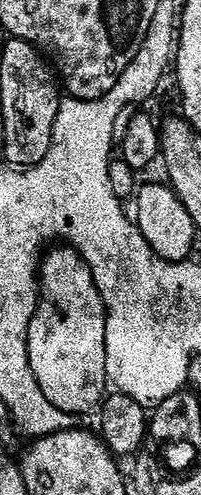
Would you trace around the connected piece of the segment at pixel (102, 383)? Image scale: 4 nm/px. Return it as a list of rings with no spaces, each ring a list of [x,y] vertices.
[[[61,244],[53,249],[44,255],[39,267],[37,310],[29,325],[29,363],[39,388],[43,388],[43,396],[47,396],[47,400],[51,400],[55,408],[80,416],[93,405],[94,409],[107,394],[105,305],[101,302],[91,268],[81,259],[81,255],[68,244]]]

